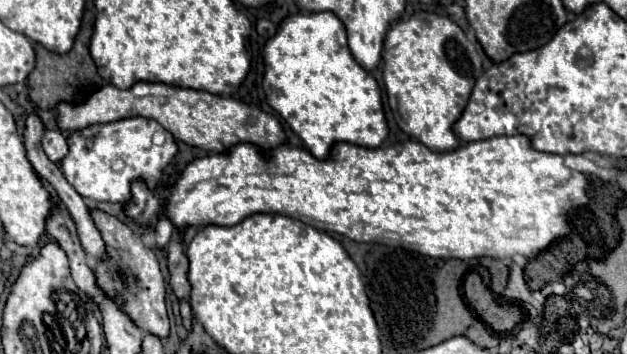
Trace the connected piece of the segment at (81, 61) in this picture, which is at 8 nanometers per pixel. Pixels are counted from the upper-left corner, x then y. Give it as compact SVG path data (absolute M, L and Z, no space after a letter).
M84 19L82 29L80 29L80 33L78 33L78 37L74 41L74 47L64 55L48 53L42 45L34 43L38 67L28 77L28 93L30 93L30 99L32 99L34 105L38 105L42 109L54 109L56 103L60 103L60 101L70 101L70 103L84 101L94 89L104 85L104 81L98 75L96 65L94 65L94 61L90 57L90 51L88 51L90 35L92 35L92 21Z

